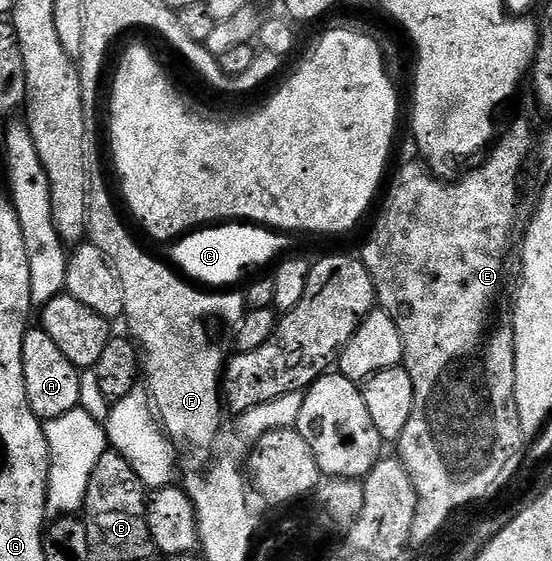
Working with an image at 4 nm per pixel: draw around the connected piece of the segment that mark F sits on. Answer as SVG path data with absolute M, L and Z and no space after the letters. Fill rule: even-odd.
M96 190L92 194L87 229L90 242L107 254L117 277L121 277L121 289L125 289L123 315L131 330L130 338L137 344L141 356L141 379L167 438L179 449L209 450L223 427L225 416L225 400L221 394L225 354L211 340L207 323L218 319L232 325L242 323L244 296L200 289L182 274L174 275L175 271L167 263L168 268L149 252L142 251L119 220L107 191Z

